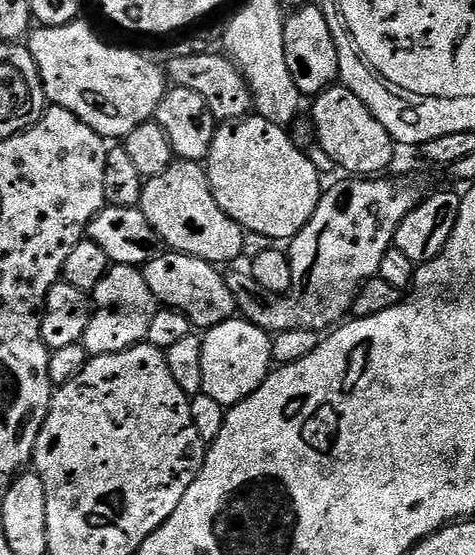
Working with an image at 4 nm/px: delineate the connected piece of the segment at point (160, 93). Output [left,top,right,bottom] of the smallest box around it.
[27,20,167,140]

